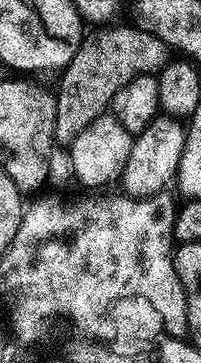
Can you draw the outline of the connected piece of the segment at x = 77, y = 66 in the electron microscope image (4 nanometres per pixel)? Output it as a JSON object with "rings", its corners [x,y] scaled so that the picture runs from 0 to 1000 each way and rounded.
{"rings":[[[572,66],[512,77],[478,94],[423,99],[368,163],[294,204],[299,245],[279,256],[279,375],[274,386],[353,402],[358,388],[408,372],[453,342],[542,309],[557,264],[647,218],[731,201],[791,204],[796,187],[846,165],[846,138],[761,91],[672,66]]]}

